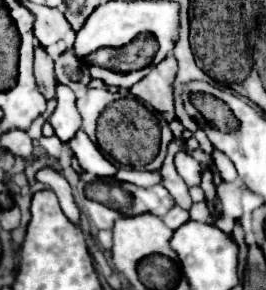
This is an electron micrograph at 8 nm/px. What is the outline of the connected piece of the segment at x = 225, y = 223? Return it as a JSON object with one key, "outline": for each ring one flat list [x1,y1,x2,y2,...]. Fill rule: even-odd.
{"outline":[[221,182,217,186,217,196,223,204,223,216,217,220,217,226,229,234,237,222,237,218,243,214,241,210,241,188,233,186,233,184,227,184,227,182]]}

